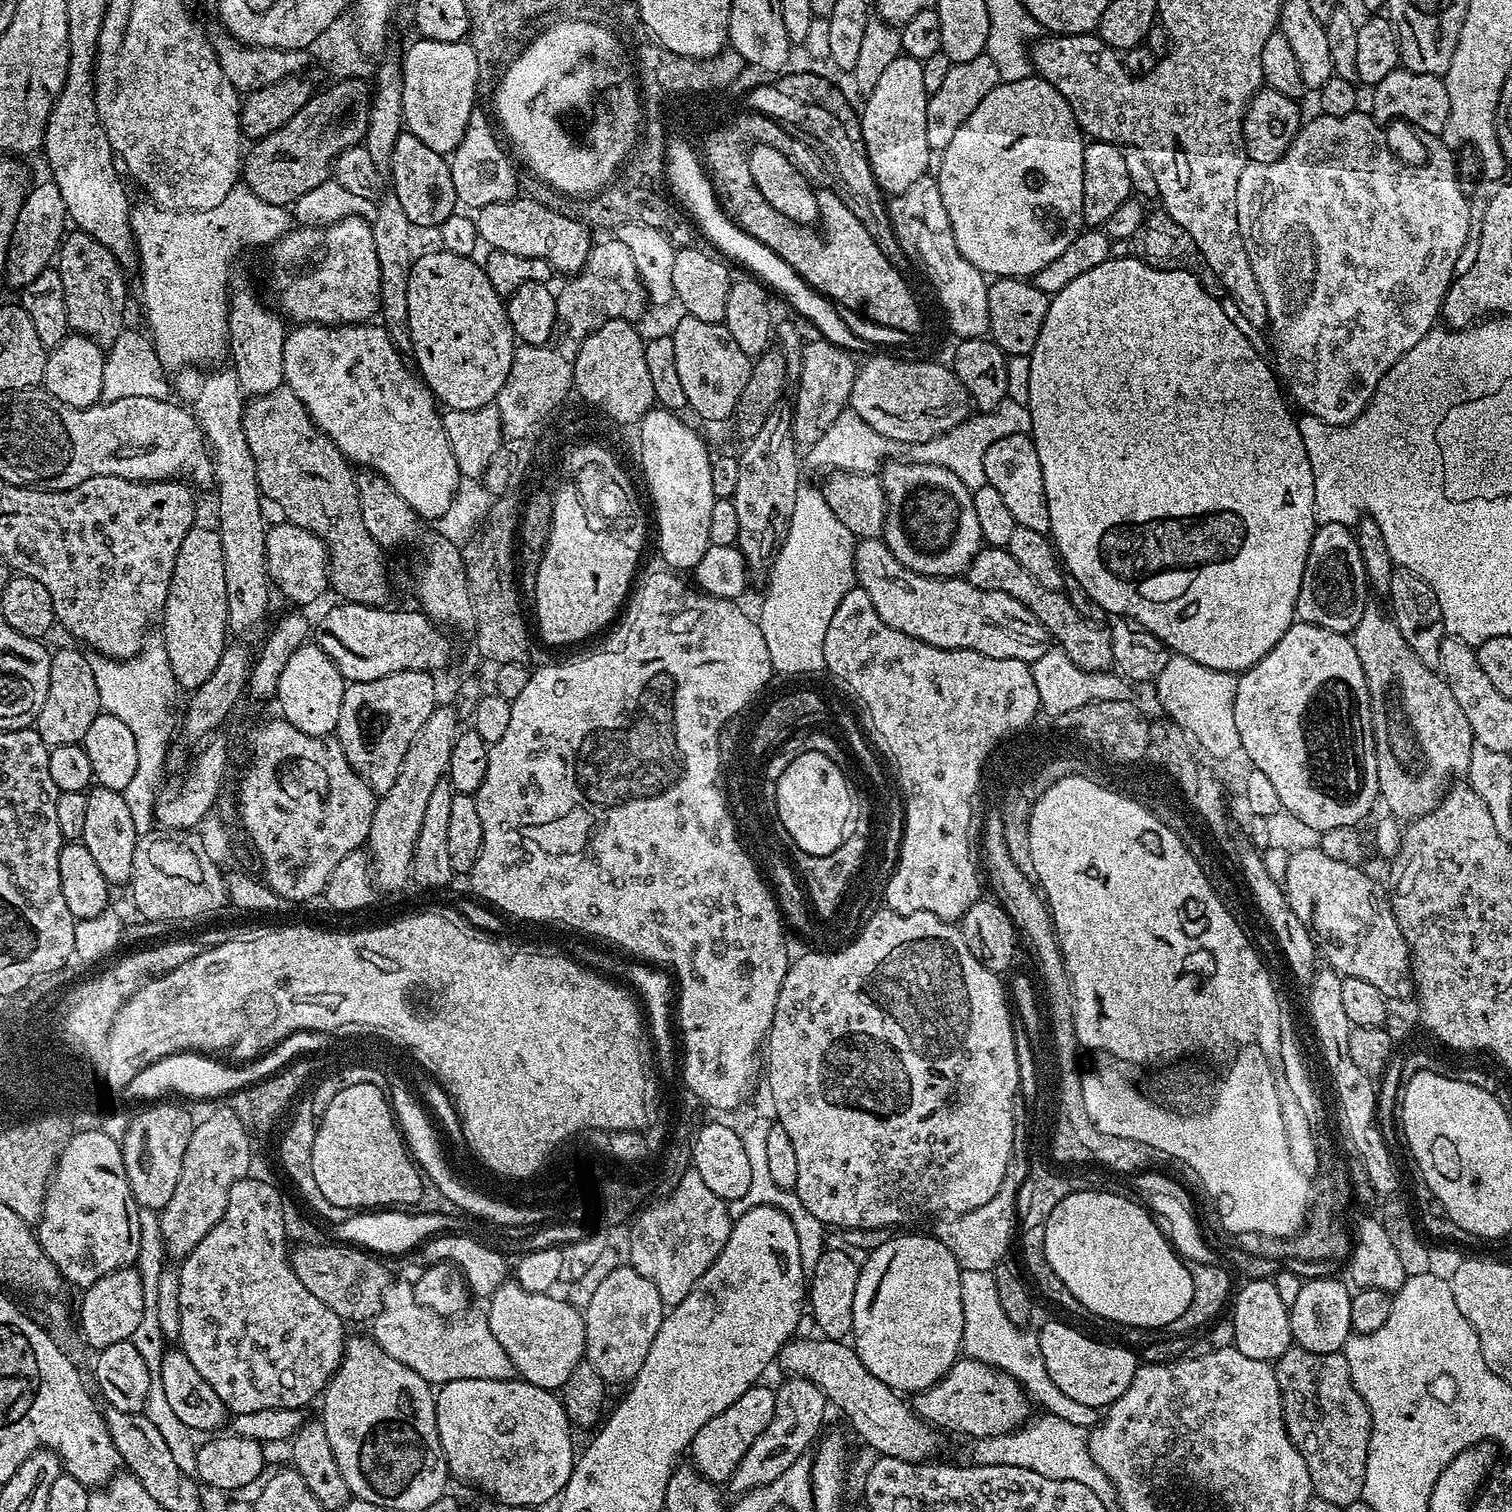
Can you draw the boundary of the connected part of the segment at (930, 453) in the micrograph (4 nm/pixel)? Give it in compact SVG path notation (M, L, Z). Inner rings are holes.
M1007 399L1002 401L992 412L972 414L960 425L938 434L937 437L931 438L925 444L907 445L906 456L913 464L942 466L946 470L958 474L958 478L962 478L962 482L967 488L975 490L988 482L984 465L986 450L990 450L990 446L994 446L994 442L998 442L998 438L1010 438L1010 434L1018 434L1019 432L1031 433L1031 430L1032 415L1028 405L1019 405L1018 402Z

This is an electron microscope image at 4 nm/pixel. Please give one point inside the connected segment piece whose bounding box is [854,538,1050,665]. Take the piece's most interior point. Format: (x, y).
(952, 613)

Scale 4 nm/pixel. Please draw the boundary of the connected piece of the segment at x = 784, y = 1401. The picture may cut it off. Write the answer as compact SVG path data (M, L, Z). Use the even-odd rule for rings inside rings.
M800 1376L785 1379L785 1384L781 1388L775 1389L774 1418L770 1418L770 1426L754 1438L750 1450L742 1454L742 1462L738 1462L738 1470L726 1481L726 1488L736 1495L736 1498L743 1497L744 1493L751 1492L753 1488L761 1488L774 1478L782 1478L794 1462L805 1459L804 1452L817 1443L821 1435L824 1424L824 1408L826 1401L822 1390L814 1386L814 1382L803 1380ZM821 1427L821 1428L820 1428Z

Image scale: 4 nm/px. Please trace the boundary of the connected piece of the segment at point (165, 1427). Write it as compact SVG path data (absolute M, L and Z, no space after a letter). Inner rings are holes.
M140 1208L138 1216L139 1224L139 1258L136 1267L139 1270L139 1277L142 1280L143 1310L142 1319L138 1322L138 1327L134 1330L131 1341L138 1349L138 1354L145 1359L146 1368L150 1370L150 1393L147 1394L147 1406L145 1415L159 1433L163 1435L169 1451L173 1454L175 1463L182 1469L182 1472L190 1477L195 1477L197 1472L197 1441L194 1442L195 1435L188 1426L179 1420L178 1414L171 1409L170 1402L167 1401L166 1393L163 1391L162 1383L162 1358L166 1351L166 1341L162 1334L162 1328L158 1319L158 1297L159 1279L162 1270L167 1267L168 1255L164 1246L164 1239L161 1234L161 1222L159 1213L152 1208Z

